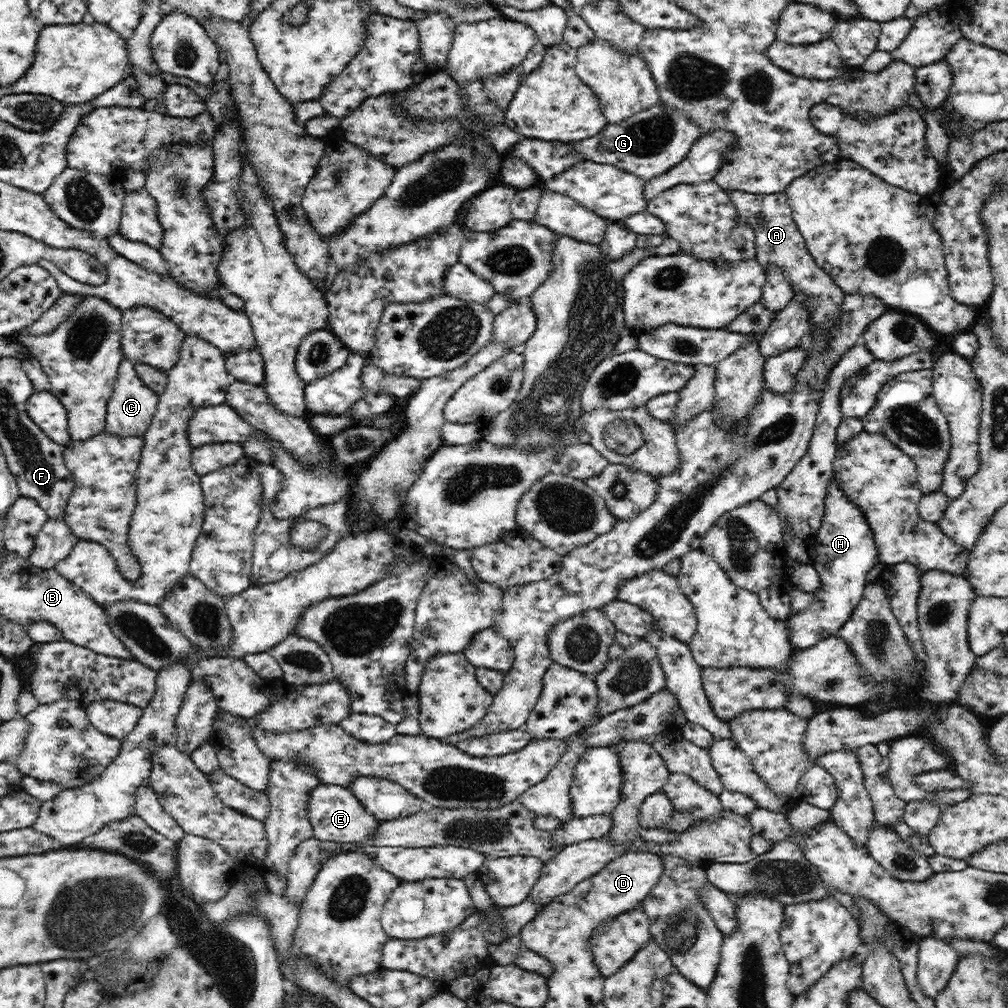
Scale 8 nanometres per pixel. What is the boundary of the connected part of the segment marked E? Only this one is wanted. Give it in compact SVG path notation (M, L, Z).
M321 784L310 792L308 798L308 816L313 826L313 837L321 842L331 841L338 844L362 844L373 838L378 830L379 820L366 811L354 791L336 784Z

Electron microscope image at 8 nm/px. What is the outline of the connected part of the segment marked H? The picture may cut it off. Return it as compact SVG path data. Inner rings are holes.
M835 478L830 482L822 524L812 543L815 545L814 564L820 575L820 586L813 592L811 603L797 613L791 612L786 620L789 641L794 649L804 649L836 632L850 620L854 608L863 597L866 576L870 569L879 562L877 548L871 528L859 506L852 505L846 494L841 492Z

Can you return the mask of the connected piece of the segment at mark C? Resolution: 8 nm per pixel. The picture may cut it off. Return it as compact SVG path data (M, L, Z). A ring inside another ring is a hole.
M123 352L112 396L108 402L106 431L122 436L144 436L154 413L157 411L159 398L160 395L154 389L144 385L142 380L140 380L140 377L136 374L135 364L127 356L124 356Z

